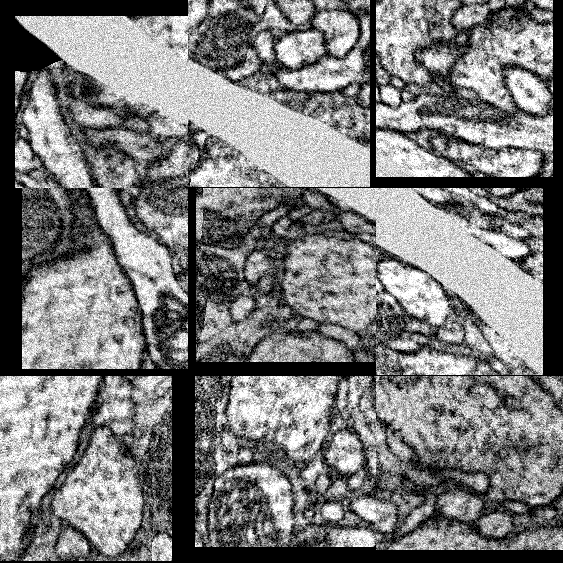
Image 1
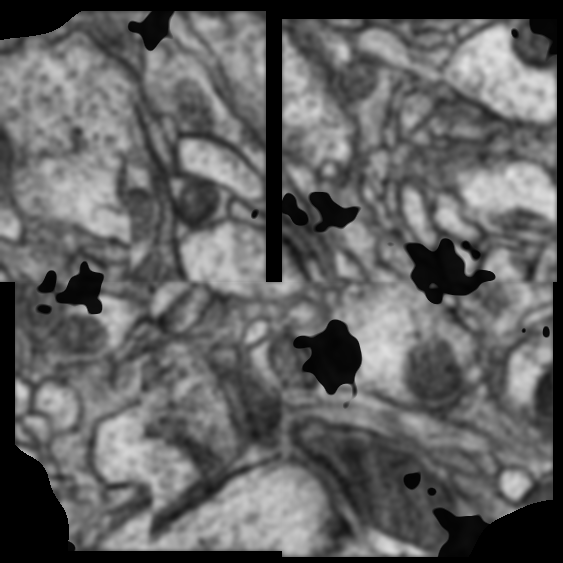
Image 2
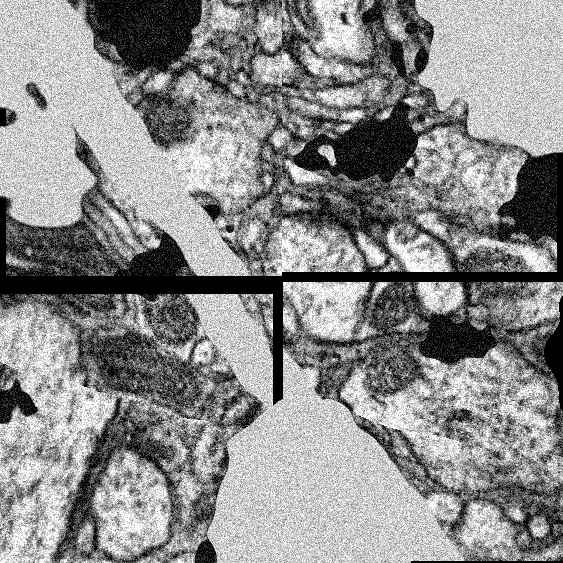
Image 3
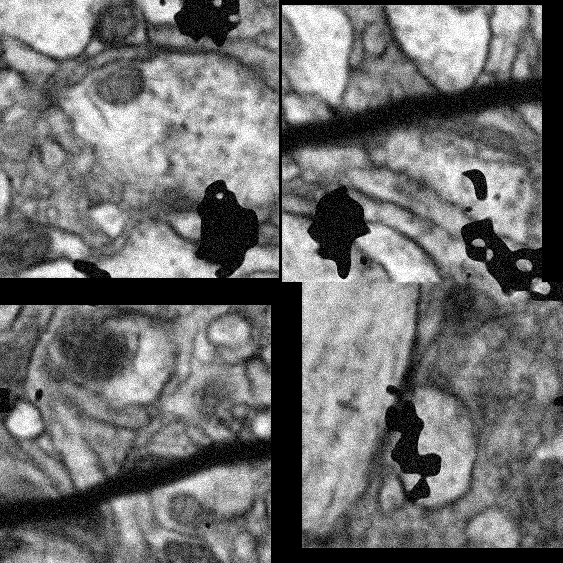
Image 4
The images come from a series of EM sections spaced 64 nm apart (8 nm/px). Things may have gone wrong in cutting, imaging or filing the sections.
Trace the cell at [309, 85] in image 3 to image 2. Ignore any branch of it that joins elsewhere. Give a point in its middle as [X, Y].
[429, 195]

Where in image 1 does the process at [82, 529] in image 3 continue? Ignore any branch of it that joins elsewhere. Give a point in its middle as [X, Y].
[72, 547]

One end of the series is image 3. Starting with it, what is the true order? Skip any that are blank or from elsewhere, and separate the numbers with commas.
3, 2, 4, 1

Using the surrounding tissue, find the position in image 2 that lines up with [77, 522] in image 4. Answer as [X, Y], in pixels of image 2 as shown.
[351, 464]

